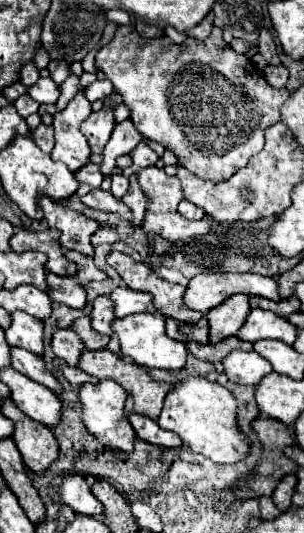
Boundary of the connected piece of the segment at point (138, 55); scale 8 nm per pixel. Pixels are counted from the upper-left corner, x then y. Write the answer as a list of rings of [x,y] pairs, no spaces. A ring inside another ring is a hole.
[[[118,26],[110,44],[96,54],[96,68],[106,74],[114,90],[130,108],[130,120],[146,140],[160,142],[178,156],[178,162],[196,176],[212,182],[230,178],[248,164],[264,146],[264,130],[280,120],[280,104],[288,100],[286,88],[272,88],[252,60],[236,54],[222,38],[222,28],[214,26],[204,42],[188,38],[184,44],[170,44],[168,38],[144,40],[132,26]]]

